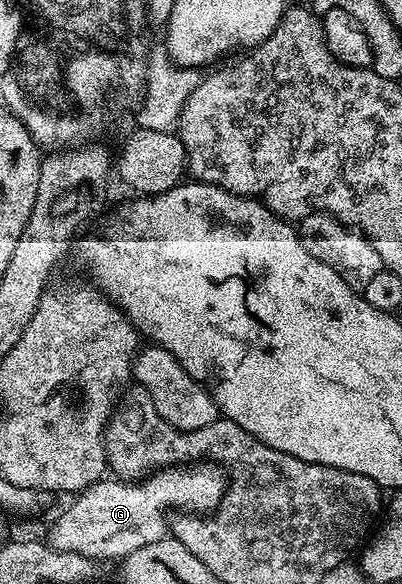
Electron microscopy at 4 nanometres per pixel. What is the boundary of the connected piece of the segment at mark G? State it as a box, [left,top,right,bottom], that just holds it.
[47,466,227,562]

